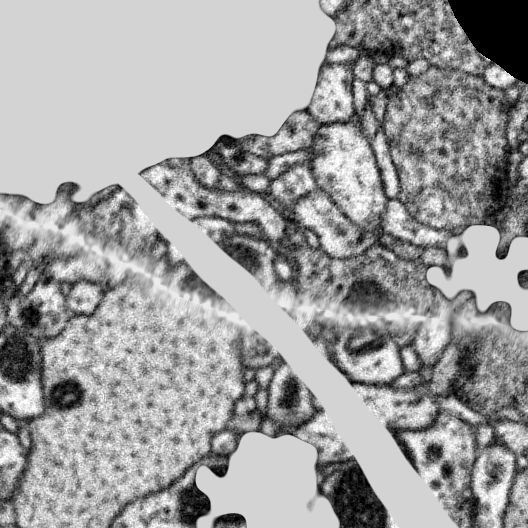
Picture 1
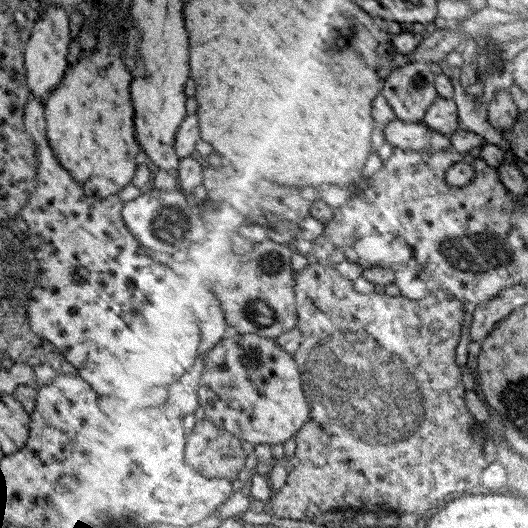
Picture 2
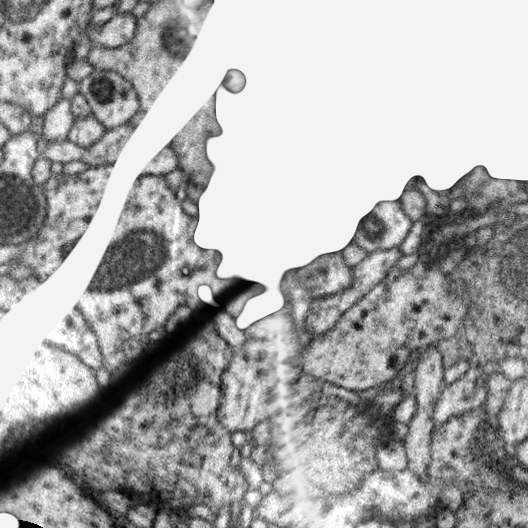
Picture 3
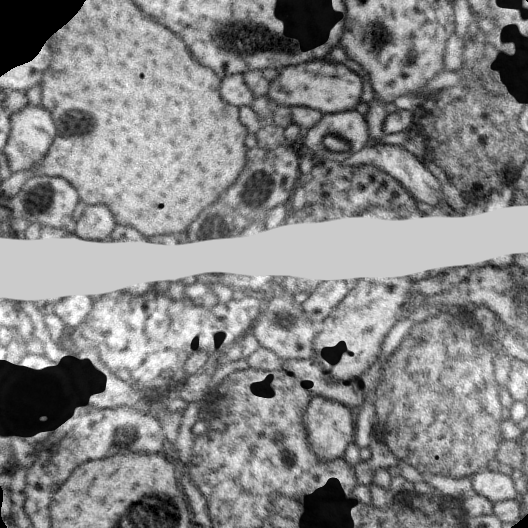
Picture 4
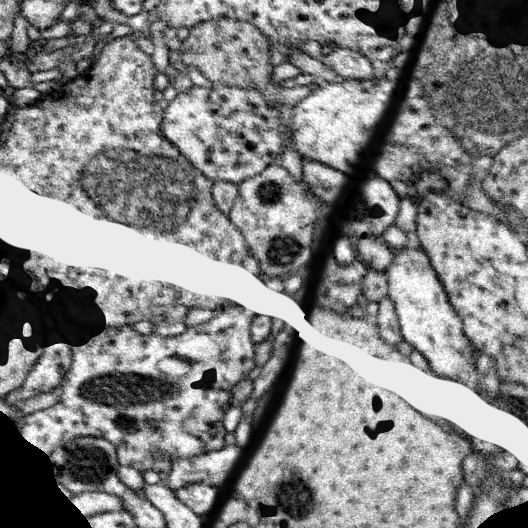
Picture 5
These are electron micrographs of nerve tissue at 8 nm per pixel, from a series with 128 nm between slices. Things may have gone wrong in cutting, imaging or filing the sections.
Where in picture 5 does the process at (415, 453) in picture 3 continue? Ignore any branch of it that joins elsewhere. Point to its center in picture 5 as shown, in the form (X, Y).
(349, 64)

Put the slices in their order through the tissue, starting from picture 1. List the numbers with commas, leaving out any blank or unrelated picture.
1, 4, 3, 5, 2

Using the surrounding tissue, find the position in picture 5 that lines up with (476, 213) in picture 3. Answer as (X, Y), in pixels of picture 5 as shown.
(458, 166)

